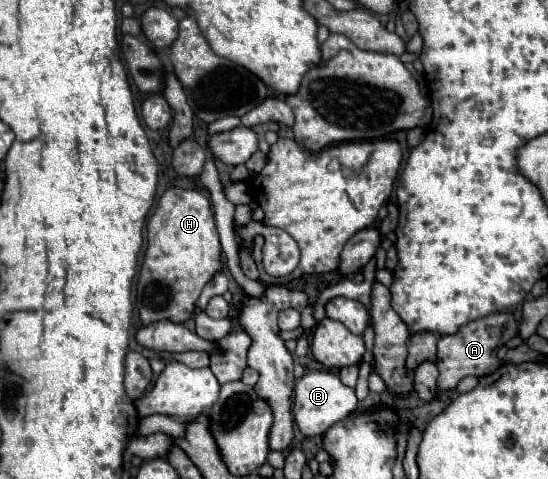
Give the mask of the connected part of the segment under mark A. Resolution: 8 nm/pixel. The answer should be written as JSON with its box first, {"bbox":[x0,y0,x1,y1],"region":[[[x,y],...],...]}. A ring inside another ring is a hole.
{"bbox":[437,313,517,391],"region":[[[493,313],[483,319],[463,325],[455,335],[441,335],[437,341],[437,387],[441,391],[453,389],[463,377],[490,375],[502,364],[497,357],[497,347],[505,345],[517,333],[517,323],[509,313]]]}

